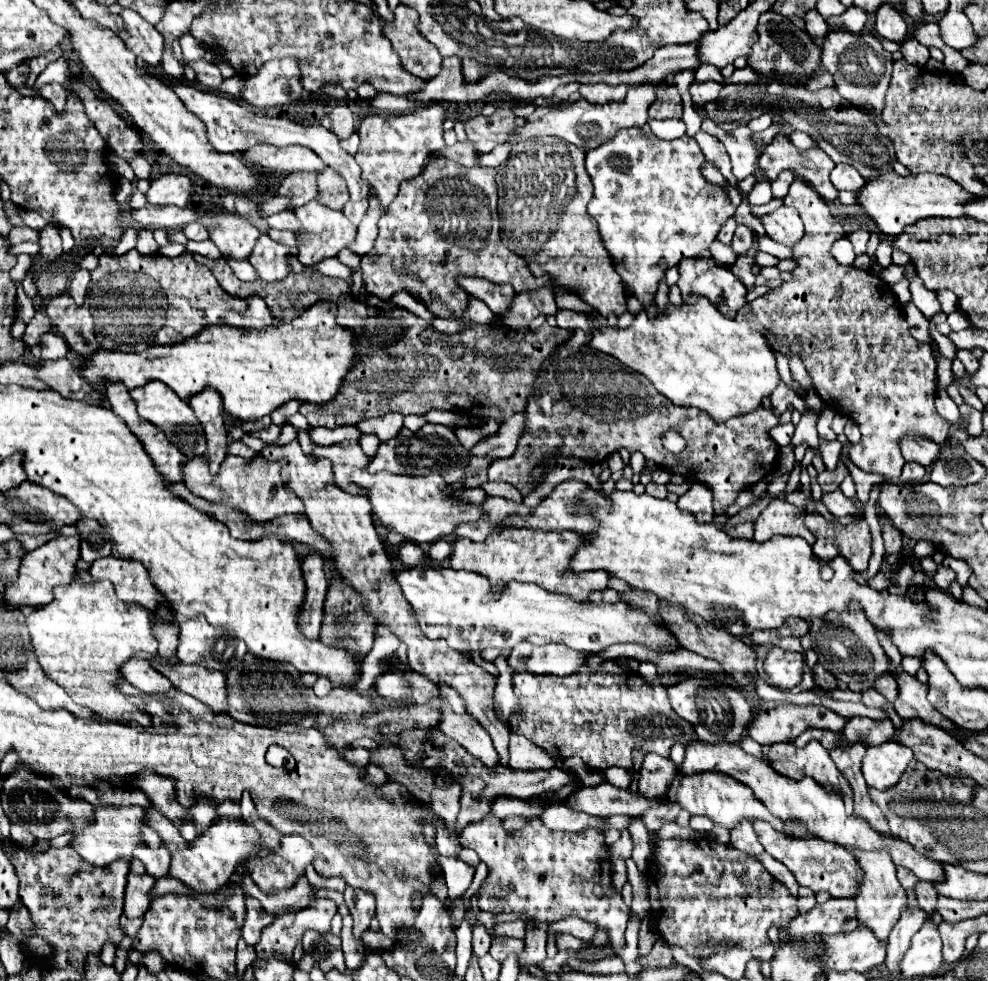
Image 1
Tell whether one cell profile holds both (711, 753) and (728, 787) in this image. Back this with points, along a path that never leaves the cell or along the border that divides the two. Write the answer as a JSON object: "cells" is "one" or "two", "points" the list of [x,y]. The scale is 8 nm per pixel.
{"cells":"two","points":[[678,770],[688,774],[718,771],[732,776],[732,778],[751,788],[756,798],[761,800],[764,806],[776,818],[783,821],[785,825]]}

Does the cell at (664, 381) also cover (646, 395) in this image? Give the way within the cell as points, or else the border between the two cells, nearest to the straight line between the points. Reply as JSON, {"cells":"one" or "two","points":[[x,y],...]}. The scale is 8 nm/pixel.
{"cells":"two","points":[[633,371],[644,375],[645,379],[648,379],[649,383],[652,383],[653,387],[656,387],[656,390],[665,396],[665,399],[678,406]]}

